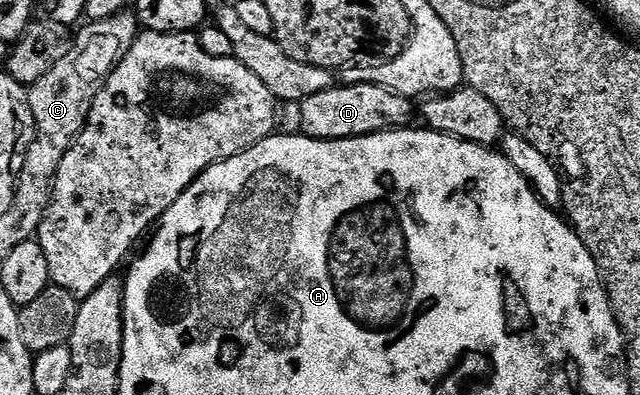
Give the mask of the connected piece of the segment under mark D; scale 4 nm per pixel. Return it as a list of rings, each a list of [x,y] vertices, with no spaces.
[[[375,84],[334,85],[332,90],[315,92],[315,96],[307,96],[307,100],[299,103],[299,110],[301,110],[300,129],[311,138],[329,140],[358,138],[378,134],[384,130],[403,130],[412,127],[415,122],[414,99],[404,98]]]

